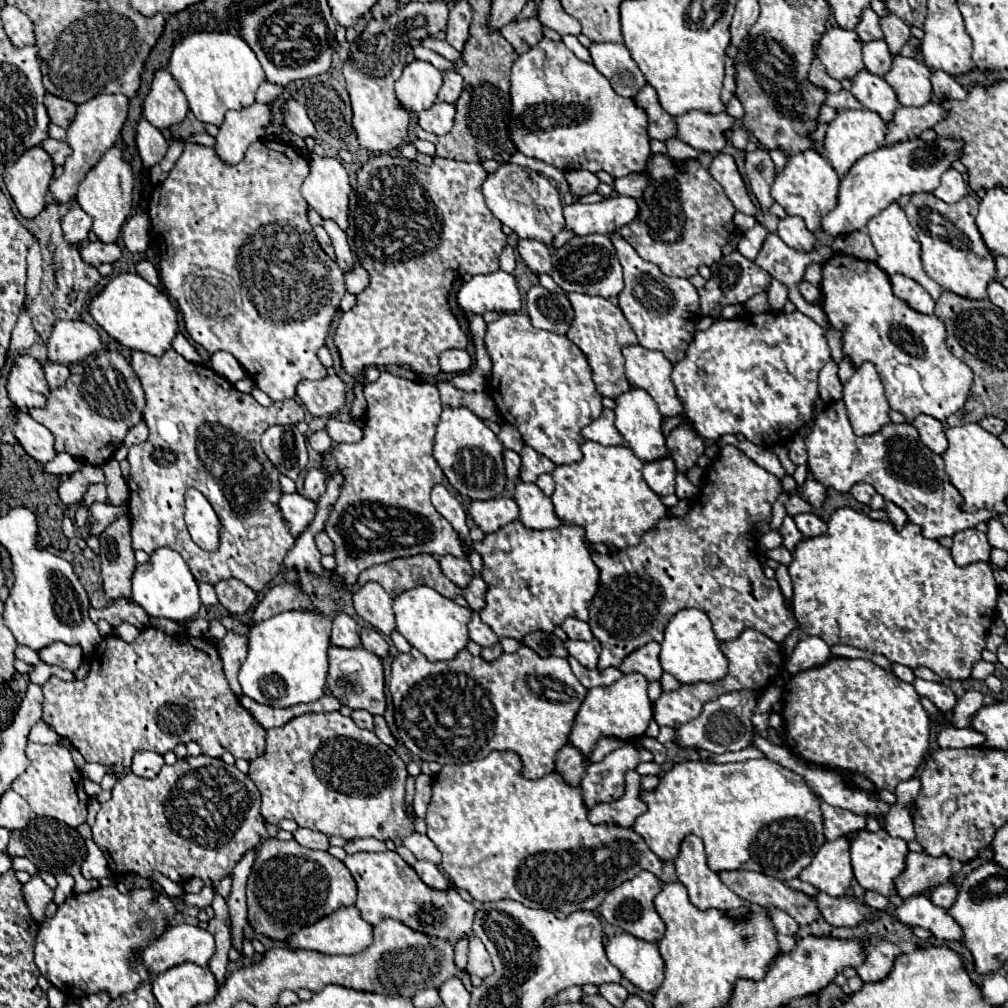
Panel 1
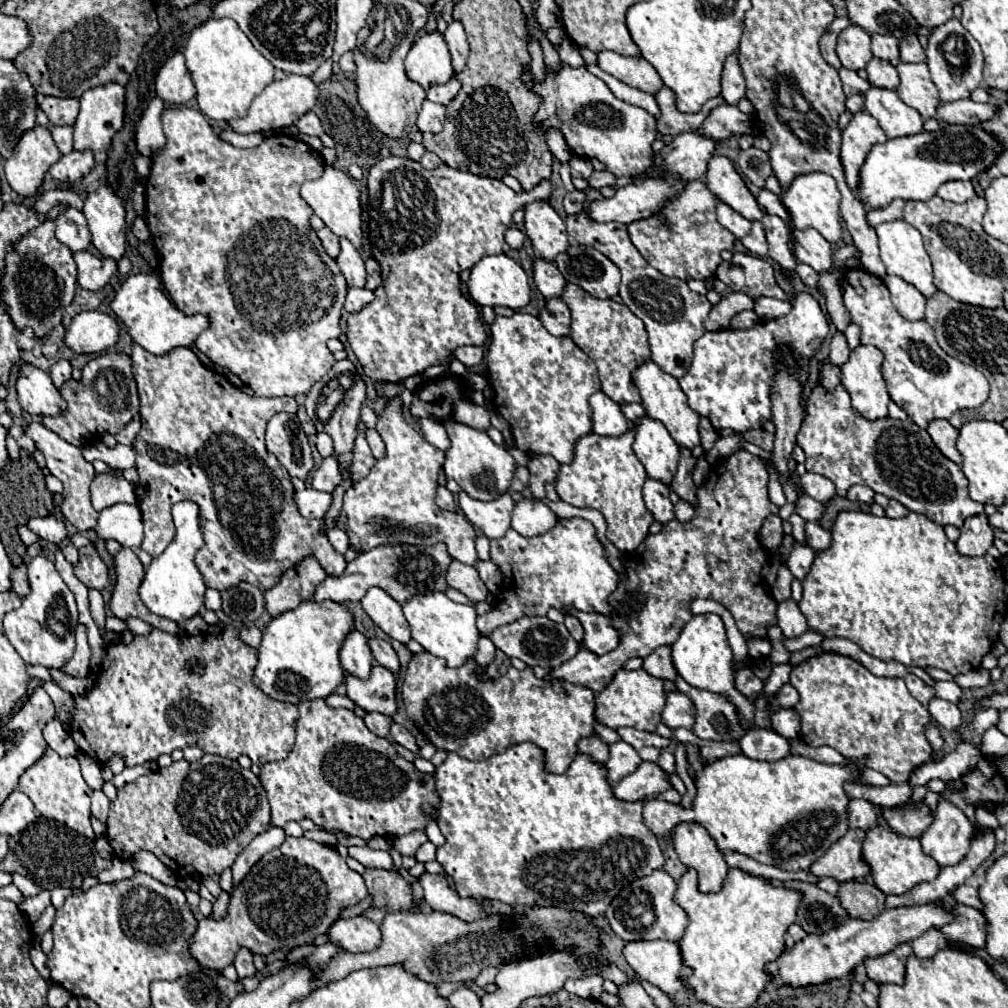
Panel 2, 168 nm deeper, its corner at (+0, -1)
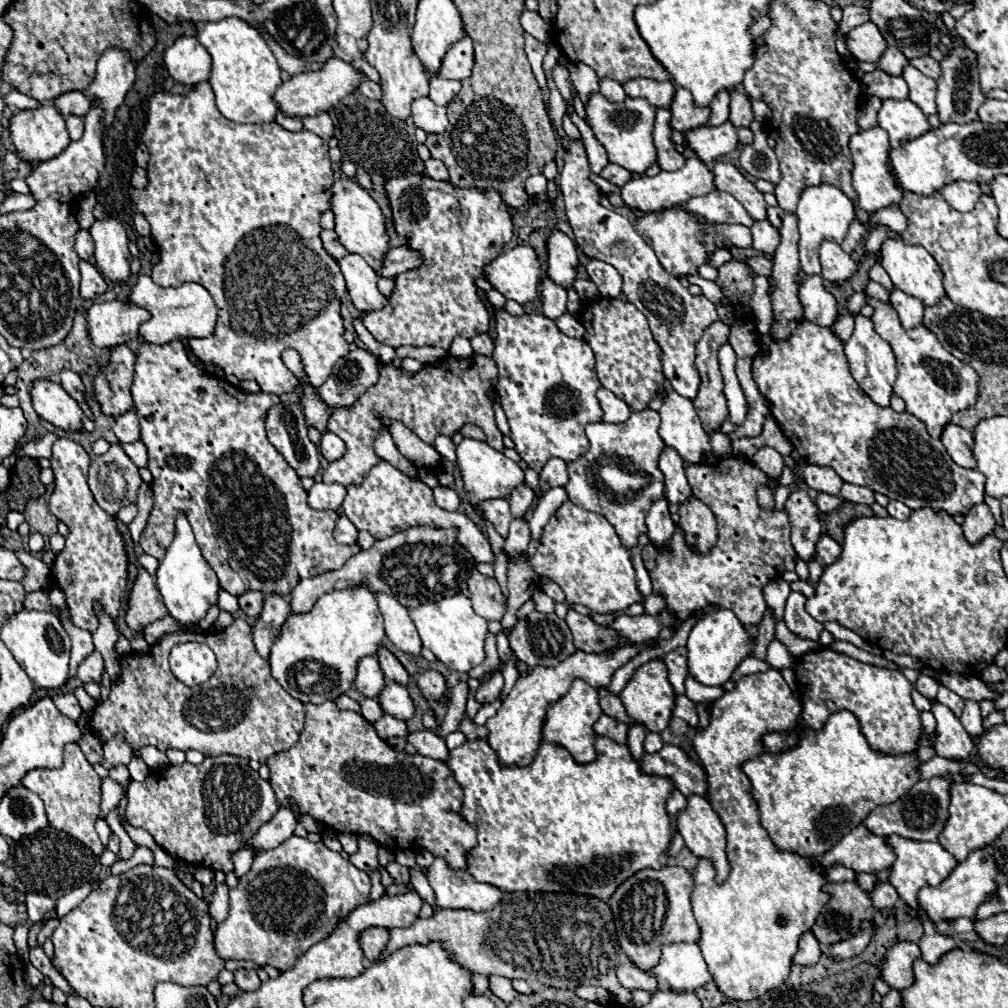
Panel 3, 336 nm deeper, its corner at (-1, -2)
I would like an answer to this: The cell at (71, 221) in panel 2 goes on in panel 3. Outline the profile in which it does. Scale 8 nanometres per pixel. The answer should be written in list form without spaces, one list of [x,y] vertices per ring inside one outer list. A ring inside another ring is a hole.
[[[78,229],[76,231],[76,245],[74,245],[76,253],[80,259],[90,259],[94,253],[94,243],[92,243],[92,235],[86,229]]]

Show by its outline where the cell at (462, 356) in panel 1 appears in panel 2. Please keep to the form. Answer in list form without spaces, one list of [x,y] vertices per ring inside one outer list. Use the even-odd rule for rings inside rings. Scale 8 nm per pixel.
[[[459,346],[453,354],[465,366],[475,366],[475,364],[479,364],[483,360],[483,348],[481,346]]]

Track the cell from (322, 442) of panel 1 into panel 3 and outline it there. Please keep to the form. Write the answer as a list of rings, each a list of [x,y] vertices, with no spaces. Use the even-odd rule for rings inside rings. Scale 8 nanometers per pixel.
[[[324,431],[324,433],[322,433],[320,453],[324,455],[326,461],[336,461],[336,459],[340,459],[340,457],[344,455],[344,451],[346,451],[346,445],[344,445],[344,441],[342,441],[338,435],[334,435],[334,433],[330,433],[330,431]]]

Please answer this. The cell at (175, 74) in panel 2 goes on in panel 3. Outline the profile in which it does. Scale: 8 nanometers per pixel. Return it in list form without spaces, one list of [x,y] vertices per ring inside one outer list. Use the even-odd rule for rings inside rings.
[[[178,37],[174,41],[174,45],[164,51],[164,63],[166,63],[166,69],[168,69],[170,77],[174,79],[174,83],[180,83],[180,85],[194,87],[202,81],[208,81],[208,77],[210,77],[210,55],[196,41],[196,37]]]

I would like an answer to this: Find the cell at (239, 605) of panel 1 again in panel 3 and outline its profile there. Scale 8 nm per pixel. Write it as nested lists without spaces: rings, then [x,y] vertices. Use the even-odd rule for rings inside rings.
[[[246,591],[244,595],[238,595],[240,611],[248,617],[258,617],[260,615],[262,601],[264,601],[264,593],[260,593],[260,591]]]

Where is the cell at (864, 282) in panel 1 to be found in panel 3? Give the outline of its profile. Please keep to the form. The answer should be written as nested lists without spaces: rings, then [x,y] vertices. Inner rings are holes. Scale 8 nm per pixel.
[[[870,295],[866,297],[866,303],[874,309],[872,323],[876,333],[890,343],[896,355],[898,379],[894,383],[894,393],[904,399],[906,411],[916,415],[916,419],[920,419],[926,425],[928,433],[934,439],[938,439],[942,429],[950,423],[952,413],[974,407],[980,393],[978,389],[980,379],[976,371],[972,371],[972,367],[966,367],[962,361],[950,355],[940,345],[936,335],[932,335],[932,331],[928,331],[924,325],[916,325],[914,329],[904,329],[892,305],[874,299]]]

